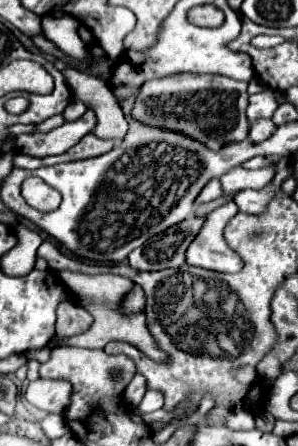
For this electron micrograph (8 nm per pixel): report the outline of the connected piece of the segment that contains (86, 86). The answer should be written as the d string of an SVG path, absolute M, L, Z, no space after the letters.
M65 67L61 73L65 77L65 83L69 85L73 99L83 101L89 109L95 111L97 125L93 133L97 137L115 139L119 143L127 133L127 123L121 107L117 105L117 99L107 89L107 83L103 79L89 79L87 75L81 75L71 67Z

